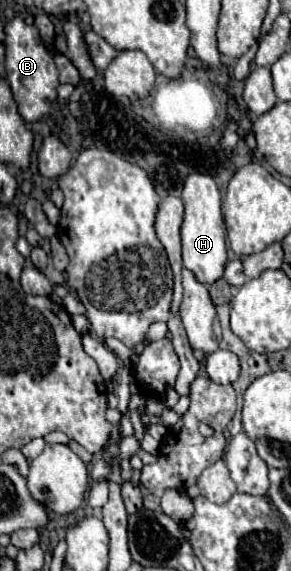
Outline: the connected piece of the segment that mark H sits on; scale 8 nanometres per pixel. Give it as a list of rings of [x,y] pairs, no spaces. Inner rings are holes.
[[[189,173],[181,199],[185,203],[185,219],[181,225],[181,243],[183,243],[183,265],[195,273],[197,281],[211,285],[223,275],[227,249],[225,249],[225,223],[221,215],[221,193],[211,175]]]

